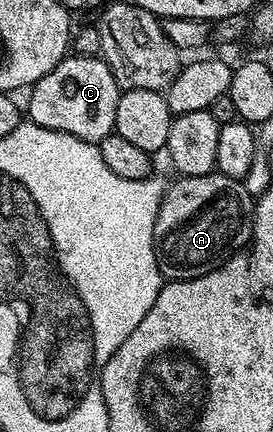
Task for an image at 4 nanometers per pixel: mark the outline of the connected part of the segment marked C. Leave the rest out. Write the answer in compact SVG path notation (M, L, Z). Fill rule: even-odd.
M68 55L53 70L49 70L45 78L31 85L29 95L25 116L37 126L64 132L94 145L115 131L115 114L121 89L107 63L99 56Z

